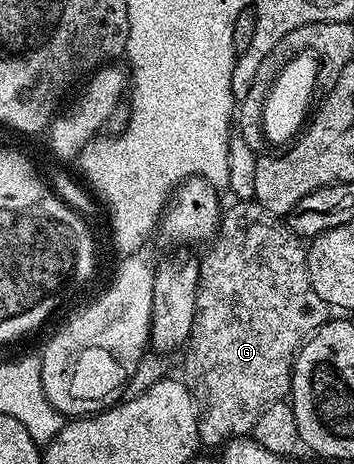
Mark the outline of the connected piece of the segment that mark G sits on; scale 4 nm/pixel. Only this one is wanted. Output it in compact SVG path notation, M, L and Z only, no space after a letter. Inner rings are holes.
M253 200L238 202L235 206L226 206L220 219L220 225L216 237L209 243L210 251L206 255L201 255L198 264L198 287L196 288L196 312L194 313L194 323L190 340L184 347L186 354L186 375L184 381L186 387L190 389L190 394L194 398L194 409L198 412L198 441L203 447L221 447L232 438L241 438L249 435L253 431L256 420L268 404L283 401L290 393L290 377L294 374L294 358L298 355L298 349L302 343L310 337L314 331L320 329L322 325L331 317L331 307L327 306L320 296L316 296L316 288L312 288L312 280L306 271L306 251L303 239L296 237L292 231L286 227L285 221L279 215L268 212Z

